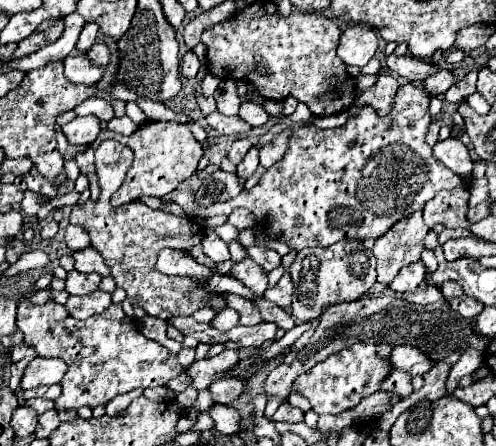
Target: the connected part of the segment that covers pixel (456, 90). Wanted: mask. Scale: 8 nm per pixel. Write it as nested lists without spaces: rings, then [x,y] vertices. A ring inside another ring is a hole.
[[[472,69],[464,79],[460,79],[456,85],[452,85],[444,93],[444,99],[450,101],[450,103],[464,101],[468,95],[472,95],[476,91],[476,79],[478,79],[478,69]]]

